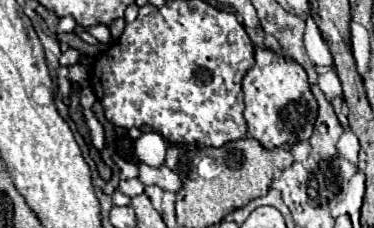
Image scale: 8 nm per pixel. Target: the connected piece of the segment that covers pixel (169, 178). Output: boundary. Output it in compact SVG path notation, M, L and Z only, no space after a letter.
M140 164L140 176L138 176L138 180L142 184L156 184L162 190L168 190L168 192L178 192L182 188L180 178L166 164L162 164L158 168Z

